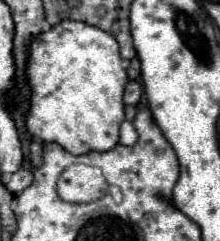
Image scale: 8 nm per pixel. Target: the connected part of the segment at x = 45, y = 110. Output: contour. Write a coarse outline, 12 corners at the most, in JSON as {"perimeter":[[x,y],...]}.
{"perimeter":[[109,32],[29,42],[25,128],[71,154],[119,142],[127,72]]}

